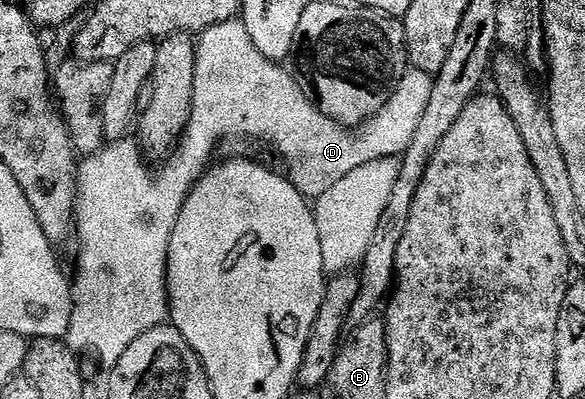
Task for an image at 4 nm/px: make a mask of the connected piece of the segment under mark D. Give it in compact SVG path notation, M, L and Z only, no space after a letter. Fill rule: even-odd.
M239 19L227 20L226 22L207 28L206 31L199 33L198 43L196 45L196 69L194 70L194 98L192 99L192 113L188 118L188 125L180 138L180 143L176 145L171 156L163 161L162 166L156 172L156 177L152 177L148 173L149 165L146 163L146 157L137 141L132 138L123 140L115 140L105 143L104 147L92 156L83 157L79 161L78 171L76 173L76 222L74 225L74 240L80 243L80 253L76 256L76 280L72 284L72 313L70 314L70 326L68 327L68 335L66 343L73 352L77 354L85 354L89 352L92 356L97 356L105 366L111 366L118 362L118 358L122 358L122 354L126 354L126 350L130 350L130 345L137 339L142 338L142 334L146 334L146 330L154 330L162 323L169 319L170 309L168 307L168 251L170 250L170 238L174 234L174 226L178 222L178 214L182 210L182 206L186 202L186 198L190 194L190 190L200 177L204 175L206 169L213 163L212 151L219 146L220 140L232 140L235 136L245 136L248 140L261 140L264 144L276 148L276 152L282 159L288 163L290 179L296 188L305 198L321 196L326 190L332 189L342 178L346 178L346 174L358 170L358 166L362 166L365 162L375 162L378 158L390 158L391 156L403 156L406 146L410 146L410 142L414 139L414 133L418 131L418 122L422 118L422 113L426 111L426 102L430 102L430 90L432 89L433 77L427 72L409 67L405 72L402 82L398 86L398 90L394 90L394 94L390 98L390 102L386 106L382 106L382 110L378 114L374 114L374 118L370 118L365 124L361 124L359 129L353 131L351 128L344 128L338 122L334 122L330 118L326 118L326 114L322 114L315 103L310 99L307 91L302 87L301 81L297 79L291 71L290 73L284 69L277 61L267 60L260 53L258 46L254 46L254 42L250 38L250 34L246 30L246 26Z

